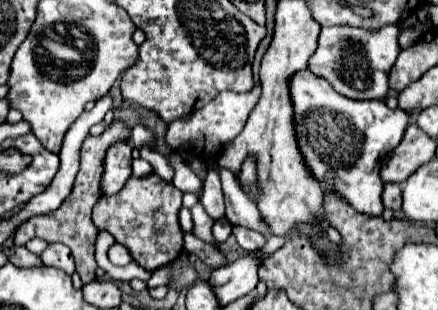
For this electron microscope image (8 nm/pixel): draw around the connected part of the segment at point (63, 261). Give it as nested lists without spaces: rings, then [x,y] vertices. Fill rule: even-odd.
[[[49,244],[43,252],[41,252],[41,262],[45,266],[55,266],[65,270],[67,274],[75,272],[75,264],[73,264],[73,256],[71,250],[63,244]]]

